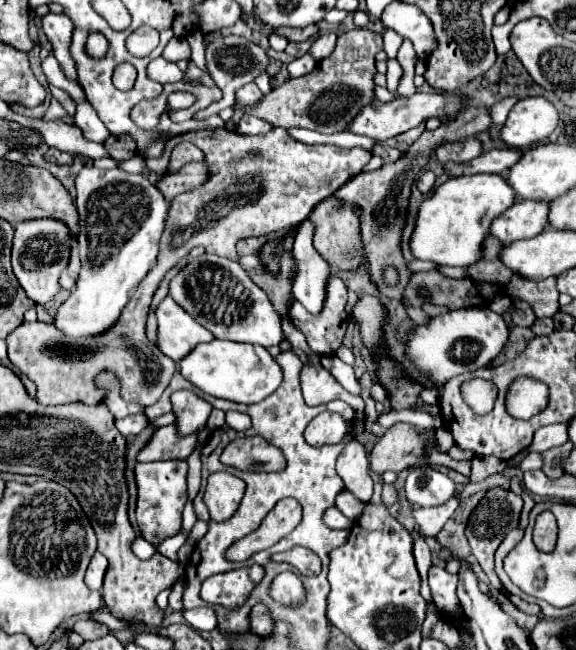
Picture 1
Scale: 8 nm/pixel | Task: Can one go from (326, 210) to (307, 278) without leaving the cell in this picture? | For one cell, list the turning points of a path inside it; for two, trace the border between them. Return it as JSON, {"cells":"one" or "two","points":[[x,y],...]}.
{"cells":"two","points":[[308,219],[313,224],[314,248],[320,253],[320,256],[324,257],[324,260],[327,260],[333,266],[335,271]]}

